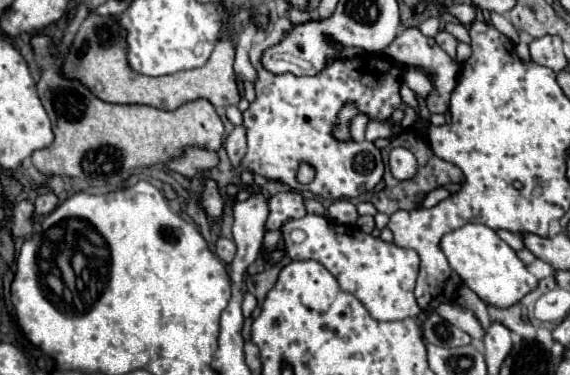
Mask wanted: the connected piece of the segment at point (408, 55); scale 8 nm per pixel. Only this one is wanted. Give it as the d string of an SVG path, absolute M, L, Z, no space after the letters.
M405 27L397 37L395 41L385 49L381 51L381 55L387 55L391 57L393 61L399 61L399 63L405 63L405 65L411 65L411 67L421 67L425 73L433 73L433 85L435 89L429 93L427 97L427 107L431 113L445 113L449 109L449 93L451 89L457 85L457 79L459 79L459 65L457 61L453 61L439 45L433 37L425 37L417 27Z

